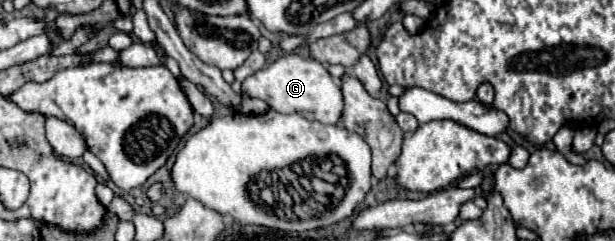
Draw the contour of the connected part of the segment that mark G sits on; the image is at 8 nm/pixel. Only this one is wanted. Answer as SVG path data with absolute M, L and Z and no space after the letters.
M287 53L263 69L255 71L241 83L241 91L247 97L259 97L279 113L299 113L307 119L335 125L343 111L343 95L339 85L333 81L329 71L311 57Z

